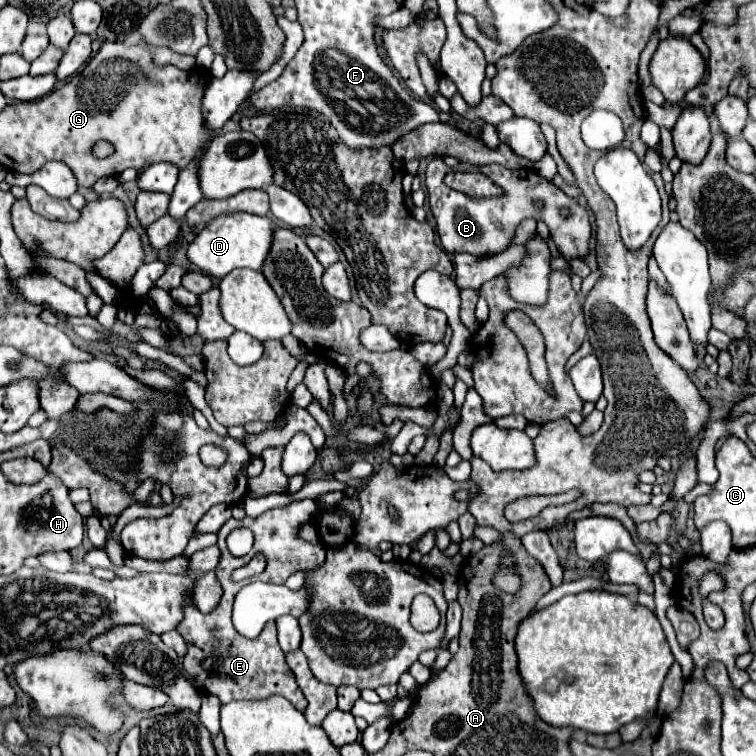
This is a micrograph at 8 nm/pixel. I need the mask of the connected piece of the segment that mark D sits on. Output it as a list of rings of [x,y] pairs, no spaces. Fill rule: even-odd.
[[[223,213],[209,221],[209,225],[189,243],[187,259],[191,265],[201,269],[209,277],[225,277],[231,269],[249,267],[261,269],[265,253],[269,253],[269,241],[273,237],[273,221],[269,217],[259,217],[251,213]]]

